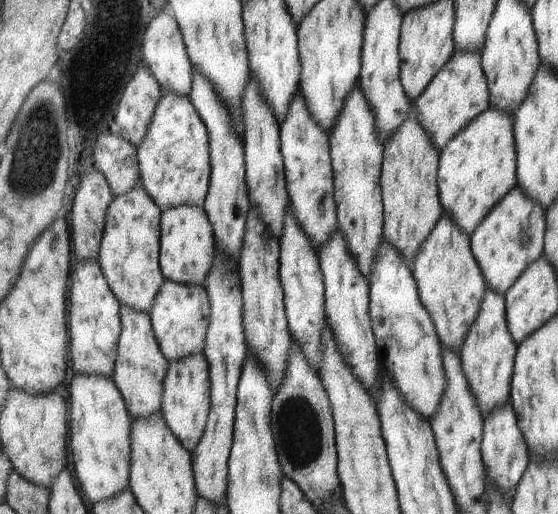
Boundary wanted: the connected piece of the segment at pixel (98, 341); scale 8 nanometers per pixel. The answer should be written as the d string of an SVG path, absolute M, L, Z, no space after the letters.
M99 259L91 261L78 260L72 273L71 294L71 335L72 335L72 368L76 375L100 375L113 378L115 375L115 362L119 358L119 340L123 332L123 306L110 288L107 276L100 266Z

